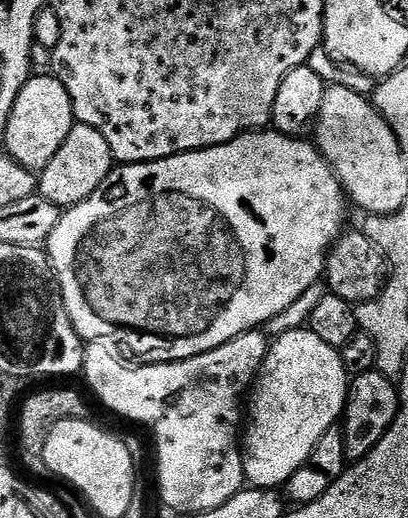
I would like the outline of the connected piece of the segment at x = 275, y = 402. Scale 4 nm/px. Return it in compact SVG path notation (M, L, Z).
M302 329L276 336L270 342L261 372L257 374L247 399L247 426L243 431L246 484L266 489L284 488L289 478L311 457L323 433L327 433L327 429L331 429L342 418L350 382L340 350L315 337L313 331Z

